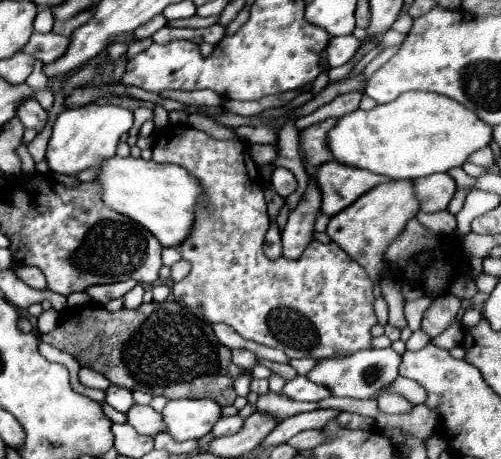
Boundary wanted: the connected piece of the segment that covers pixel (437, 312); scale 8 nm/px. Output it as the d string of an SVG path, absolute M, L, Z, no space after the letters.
M444 294L432 300L422 320L422 330L430 336L430 340L440 336L456 320L460 306L462 302L454 294Z

